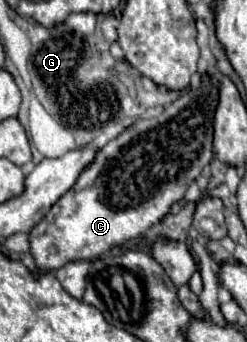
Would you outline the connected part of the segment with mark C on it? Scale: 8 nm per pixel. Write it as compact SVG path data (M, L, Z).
M204 75L202 85L196 91L186 91L178 97L160 117L138 119L132 127L120 133L114 141L104 145L96 155L94 163L86 167L76 185L62 195L48 215L32 227L28 233L30 255L38 267L38 271L56 273L70 261L94 261L104 255L112 245L122 245L138 235L142 235L148 227L160 223L174 203L178 203L188 185L202 173L202 169L214 157L212 153L212 133L214 133L214 111L218 107L218 91L220 81L214 75Z

